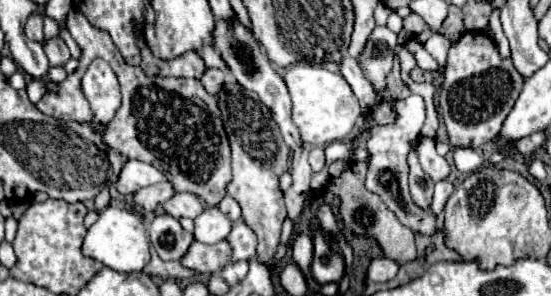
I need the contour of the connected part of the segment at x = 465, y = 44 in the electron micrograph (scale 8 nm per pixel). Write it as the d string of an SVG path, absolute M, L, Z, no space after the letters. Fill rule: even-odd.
M465 32L457 40L457 46L453 46L449 50L445 82L443 82L443 88L439 94L439 112L445 120L451 144L457 148L463 148L463 146L479 148L479 146L485 146L487 142L495 140L501 132L503 120L509 116L511 108L515 106L515 100L519 98L521 88L523 88L523 76L519 76L519 72L515 72L511 58L503 58L499 54L499 48L493 42L493 38L489 38L485 32Z

